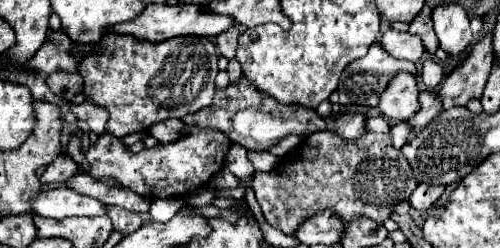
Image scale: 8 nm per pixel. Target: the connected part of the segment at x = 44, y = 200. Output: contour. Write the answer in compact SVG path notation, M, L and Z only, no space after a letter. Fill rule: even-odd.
M55 188L39 192L31 198L31 210L43 218L63 220L71 216L103 216L105 206L95 198L77 194L71 188Z

